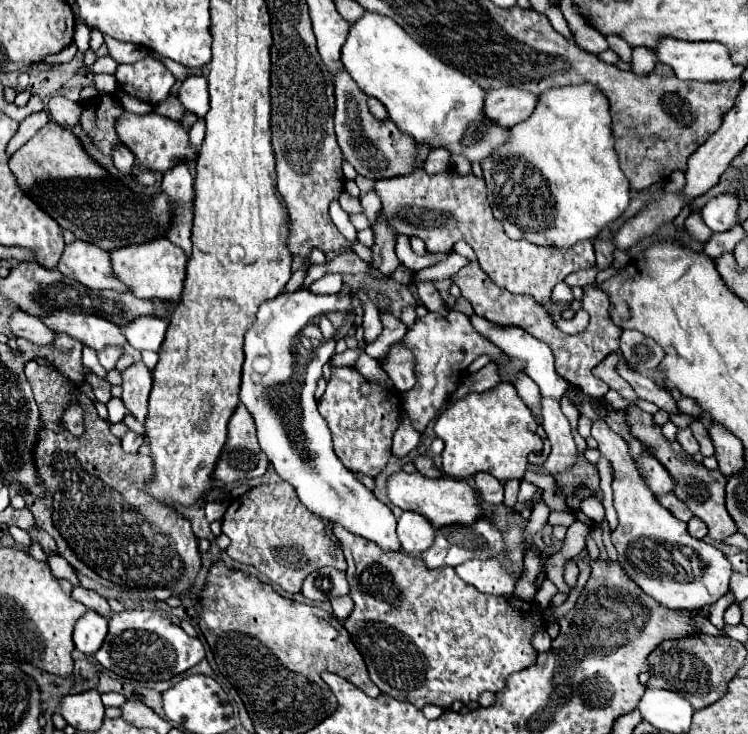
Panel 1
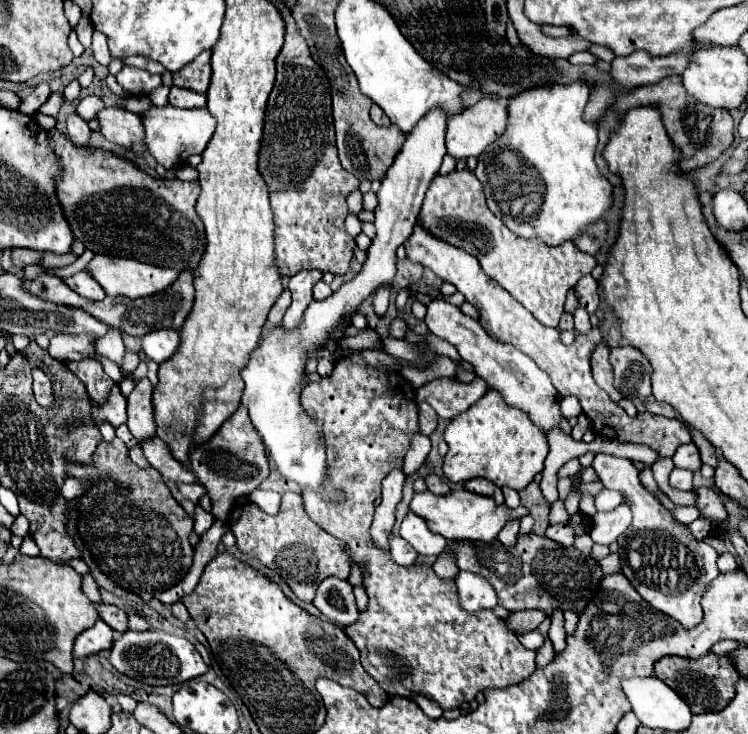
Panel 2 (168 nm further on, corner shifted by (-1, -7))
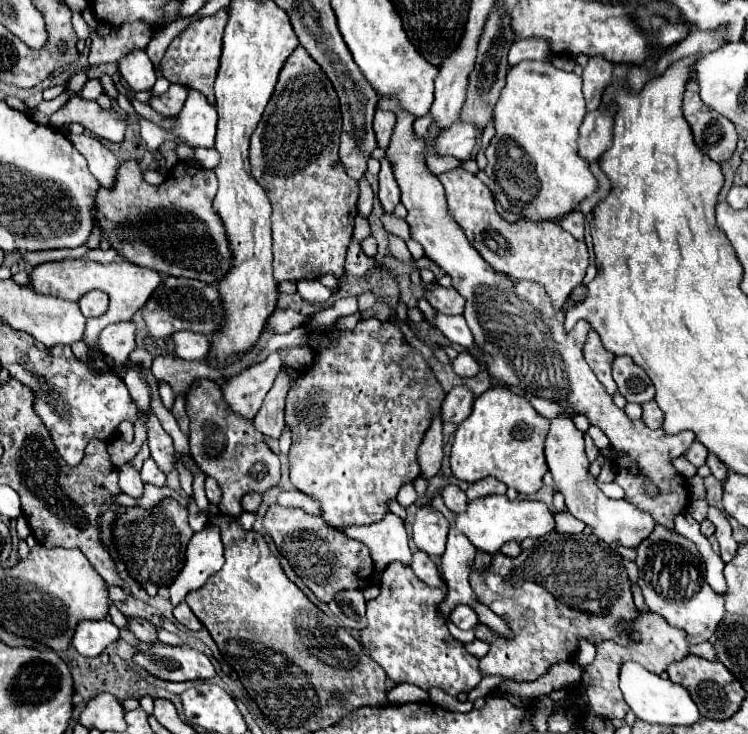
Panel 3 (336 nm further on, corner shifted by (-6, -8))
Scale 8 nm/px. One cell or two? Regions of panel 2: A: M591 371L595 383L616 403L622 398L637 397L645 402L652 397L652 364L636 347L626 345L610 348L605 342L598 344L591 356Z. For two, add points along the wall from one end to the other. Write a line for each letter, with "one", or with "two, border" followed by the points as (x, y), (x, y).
A: two, border (611, 348), (609, 350), (609, 362), (613, 370), (612, 383), (623, 397)

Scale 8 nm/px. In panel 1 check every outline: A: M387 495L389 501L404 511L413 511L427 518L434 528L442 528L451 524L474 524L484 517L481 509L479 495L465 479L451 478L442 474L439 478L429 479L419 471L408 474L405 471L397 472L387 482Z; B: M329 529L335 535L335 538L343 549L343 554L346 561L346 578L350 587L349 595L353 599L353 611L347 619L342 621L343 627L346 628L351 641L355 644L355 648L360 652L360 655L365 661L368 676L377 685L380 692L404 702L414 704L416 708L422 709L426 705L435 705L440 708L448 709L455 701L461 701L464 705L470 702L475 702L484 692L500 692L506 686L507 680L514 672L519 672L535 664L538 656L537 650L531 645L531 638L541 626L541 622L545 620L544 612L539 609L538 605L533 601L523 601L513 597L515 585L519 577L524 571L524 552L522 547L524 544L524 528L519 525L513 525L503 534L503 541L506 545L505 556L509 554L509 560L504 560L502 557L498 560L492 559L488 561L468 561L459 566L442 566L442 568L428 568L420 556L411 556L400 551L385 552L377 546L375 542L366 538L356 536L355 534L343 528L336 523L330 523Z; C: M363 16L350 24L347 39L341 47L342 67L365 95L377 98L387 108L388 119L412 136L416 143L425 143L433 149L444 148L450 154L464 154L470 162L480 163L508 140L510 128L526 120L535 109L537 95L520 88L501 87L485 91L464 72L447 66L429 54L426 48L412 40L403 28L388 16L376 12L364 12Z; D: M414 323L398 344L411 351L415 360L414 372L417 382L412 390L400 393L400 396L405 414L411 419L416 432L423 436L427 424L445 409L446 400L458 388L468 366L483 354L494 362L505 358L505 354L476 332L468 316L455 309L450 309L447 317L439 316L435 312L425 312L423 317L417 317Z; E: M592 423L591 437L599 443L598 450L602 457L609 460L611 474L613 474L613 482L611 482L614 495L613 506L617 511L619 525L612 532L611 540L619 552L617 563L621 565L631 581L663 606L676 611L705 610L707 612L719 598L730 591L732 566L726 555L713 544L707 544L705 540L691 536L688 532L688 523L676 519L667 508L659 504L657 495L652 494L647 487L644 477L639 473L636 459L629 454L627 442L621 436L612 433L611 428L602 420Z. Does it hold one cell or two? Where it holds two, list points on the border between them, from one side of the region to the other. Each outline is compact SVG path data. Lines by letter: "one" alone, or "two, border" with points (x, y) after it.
A: one
B: two, border (455, 567), (456, 573), (480, 592), (511, 596)
C: two, border (486, 91), (483, 95), (482, 115), (501, 127), (509, 129)
D: one
E: one

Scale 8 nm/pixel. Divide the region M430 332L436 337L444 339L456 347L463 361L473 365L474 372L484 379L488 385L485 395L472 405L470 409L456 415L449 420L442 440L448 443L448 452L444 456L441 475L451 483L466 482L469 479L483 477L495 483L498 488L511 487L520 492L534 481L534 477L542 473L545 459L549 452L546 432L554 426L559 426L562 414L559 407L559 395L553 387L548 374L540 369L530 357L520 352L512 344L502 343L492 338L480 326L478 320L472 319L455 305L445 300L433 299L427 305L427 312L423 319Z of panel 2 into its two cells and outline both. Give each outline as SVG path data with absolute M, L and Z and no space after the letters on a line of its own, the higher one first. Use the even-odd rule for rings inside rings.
M442 298L433 299L427 305L423 321L436 337L454 345L462 360L473 365L475 374L484 379L488 388L502 394L507 405L525 411L532 422L537 427L541 427L544 432L548 432L554 426L559 426L562 414L556 388L553 387L548 374L525 353L520 352L512 344L502 343L492 338L484 327L480 326L478 320L464 315L460 308L447 303Z
M488 389L485 395L472 405L470 409L449 420L442 440L448 443L448 452L444 456L441 475L451 483L466 482L469 479L483 477L495 483L498 488L511 487L520 492L534 481L534 477L542 473L545 459L549 452L546 432L532 422L525 411L507 405L498 391Z

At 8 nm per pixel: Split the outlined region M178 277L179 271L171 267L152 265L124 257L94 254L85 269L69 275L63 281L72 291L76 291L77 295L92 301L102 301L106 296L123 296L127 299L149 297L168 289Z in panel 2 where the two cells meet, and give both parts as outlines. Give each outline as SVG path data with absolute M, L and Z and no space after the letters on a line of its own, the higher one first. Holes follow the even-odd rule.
M94 254L85 269L92 275L93 279L104 289L107 296L123 296L127 299L138 299L163 292L173 285L179 277L179 271L171 267L162 267L128 259L124 257L113 257L112 255Z
M81 269L81 271L69 275L63 281L72 291L76 291L77 295L86 299L102 301L107 296L102 286L96 282L96 279L92 278L92 275L86 269Z

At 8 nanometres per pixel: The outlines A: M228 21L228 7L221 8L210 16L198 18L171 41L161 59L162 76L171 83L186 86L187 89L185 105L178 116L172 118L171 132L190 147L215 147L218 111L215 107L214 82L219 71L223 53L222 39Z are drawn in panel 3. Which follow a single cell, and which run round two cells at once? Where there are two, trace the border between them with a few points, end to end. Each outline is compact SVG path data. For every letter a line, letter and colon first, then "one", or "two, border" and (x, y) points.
A: two, border (186, 88), (193, 87), (198, 89), (214, 106)

